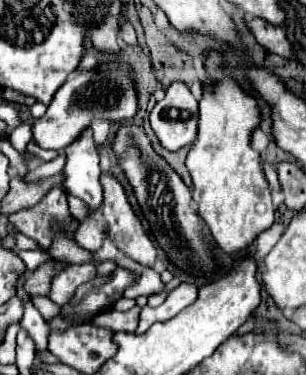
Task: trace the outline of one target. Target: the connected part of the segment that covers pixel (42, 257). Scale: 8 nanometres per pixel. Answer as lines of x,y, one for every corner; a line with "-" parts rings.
16,249
16,253
22,257
22,261
26,263
28,271
34,271
38,265
42,265
44,261
50,259
50,255
42,253
42,251
20,251
20,249

